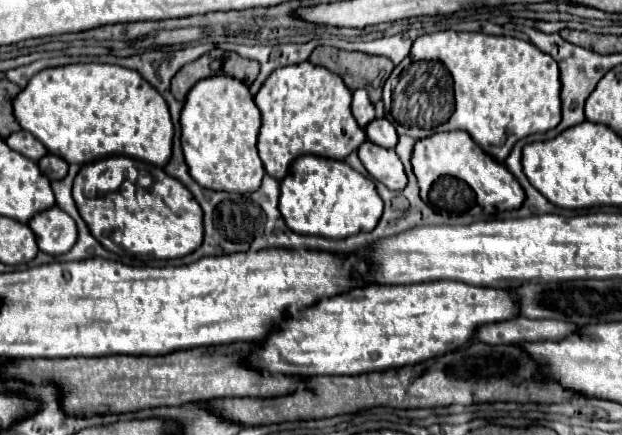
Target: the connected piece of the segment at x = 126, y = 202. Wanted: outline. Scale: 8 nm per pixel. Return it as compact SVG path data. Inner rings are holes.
M109 156L81 166L73 186L73 200L91 234L101 242L101 246L117 256L133 256L145 262L171 260L191 254L203 242L203 212L193 194L179 180L165 174L163 168L127 156Z

